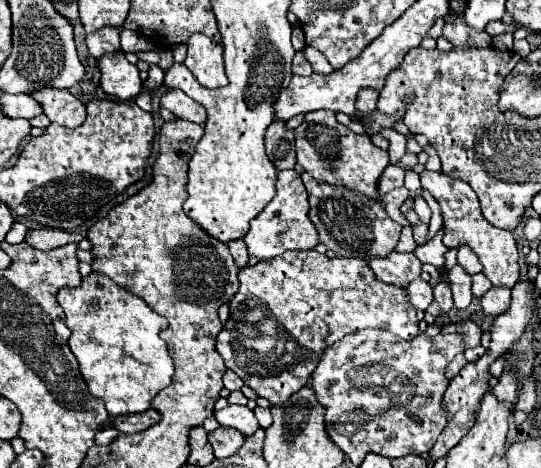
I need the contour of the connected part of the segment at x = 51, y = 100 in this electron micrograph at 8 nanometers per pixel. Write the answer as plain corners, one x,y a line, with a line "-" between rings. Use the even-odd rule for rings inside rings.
40,90
32,94
36,102
44,108
44,114
50,122
60,124
64,128
78,128
86,120
86,106
78,98
74,98
68,90

